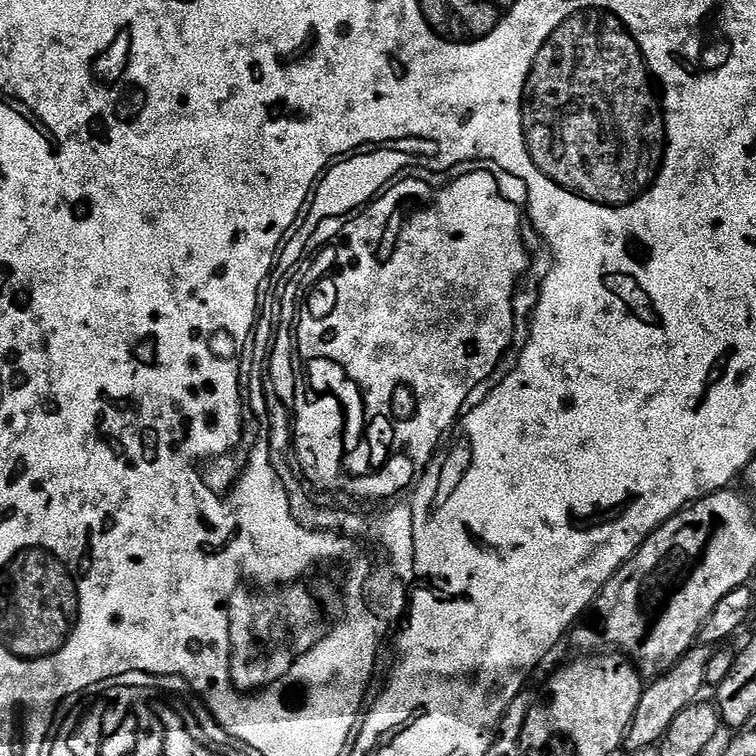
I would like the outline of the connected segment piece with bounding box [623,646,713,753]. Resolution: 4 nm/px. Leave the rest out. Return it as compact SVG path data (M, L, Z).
M693 646L684 657L666 674L655 677L645 687L642 698L638 702L638 710L634 710L632 724L624 738L623 747L629 753L642 750L644 747L659 745L664 735L670 730L670 722L686 710L686 706L697 703L701 699L700 691L706 688L706 662L710 662L713 649L708 646Z

